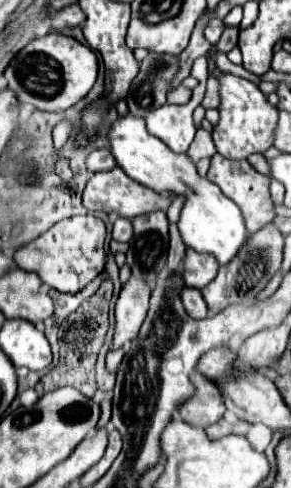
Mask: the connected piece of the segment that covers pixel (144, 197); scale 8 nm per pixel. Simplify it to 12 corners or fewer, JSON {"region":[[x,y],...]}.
{"region":[[119,166],[91,174],[83,206],[135,218],[167,210],[169,196]]}

